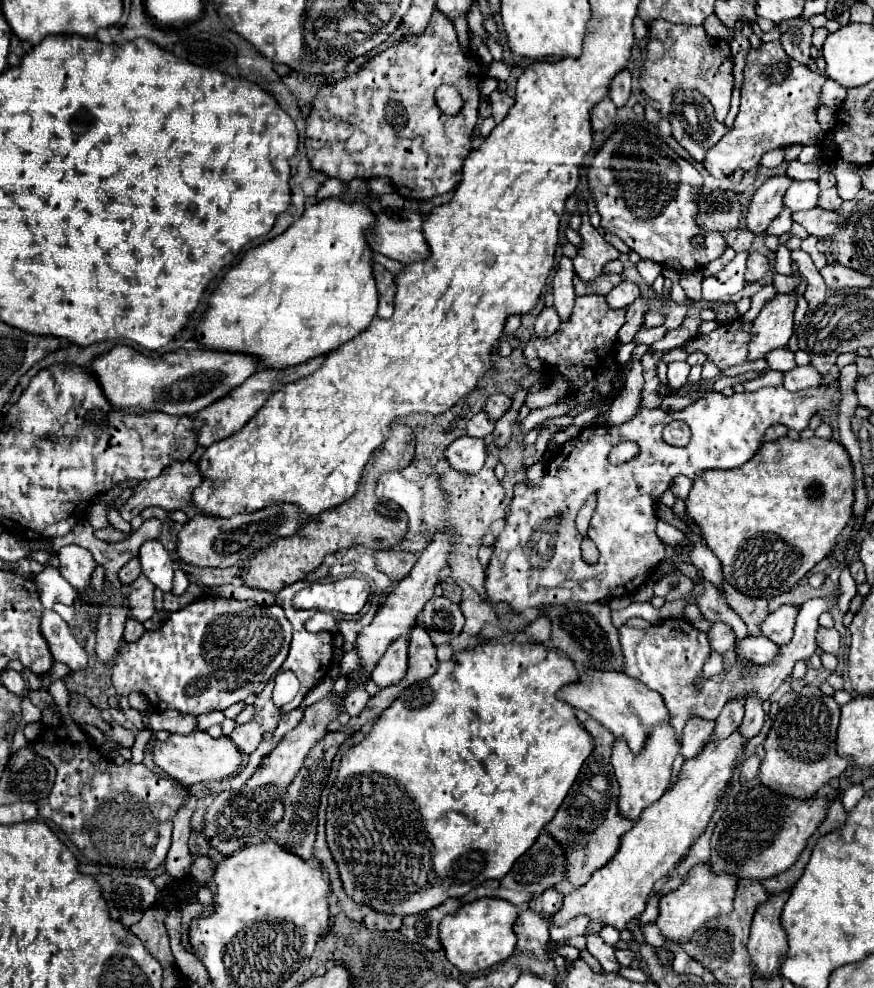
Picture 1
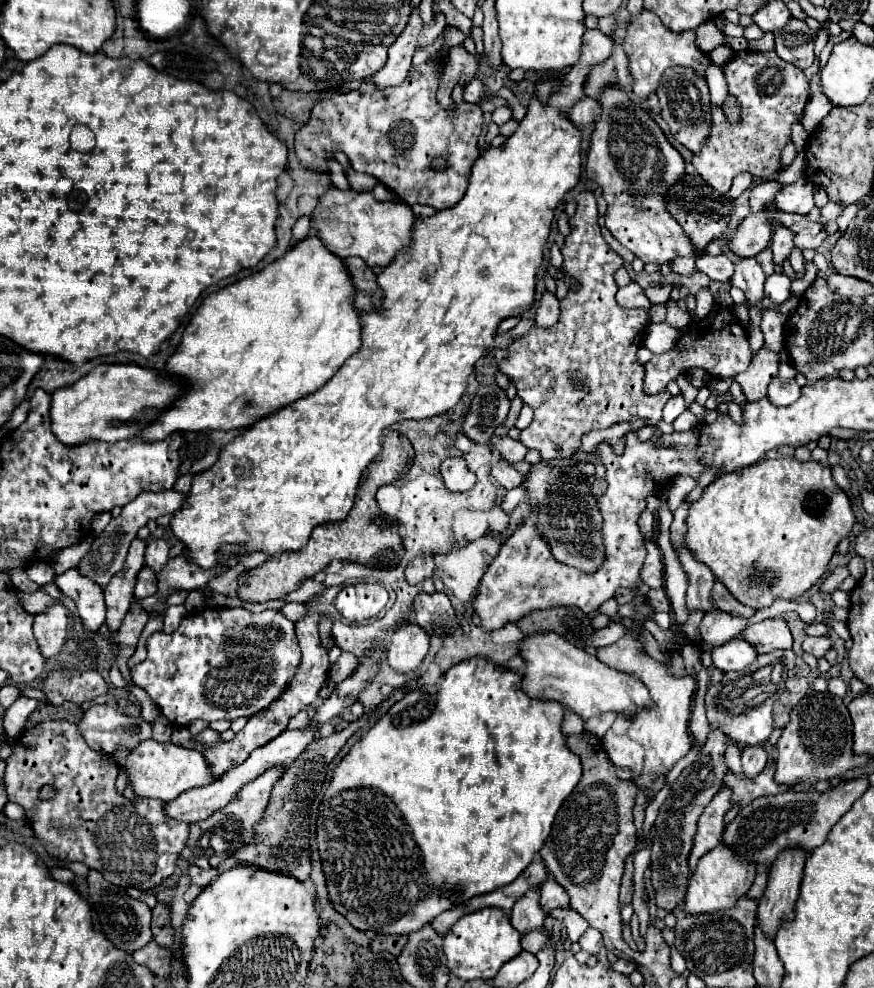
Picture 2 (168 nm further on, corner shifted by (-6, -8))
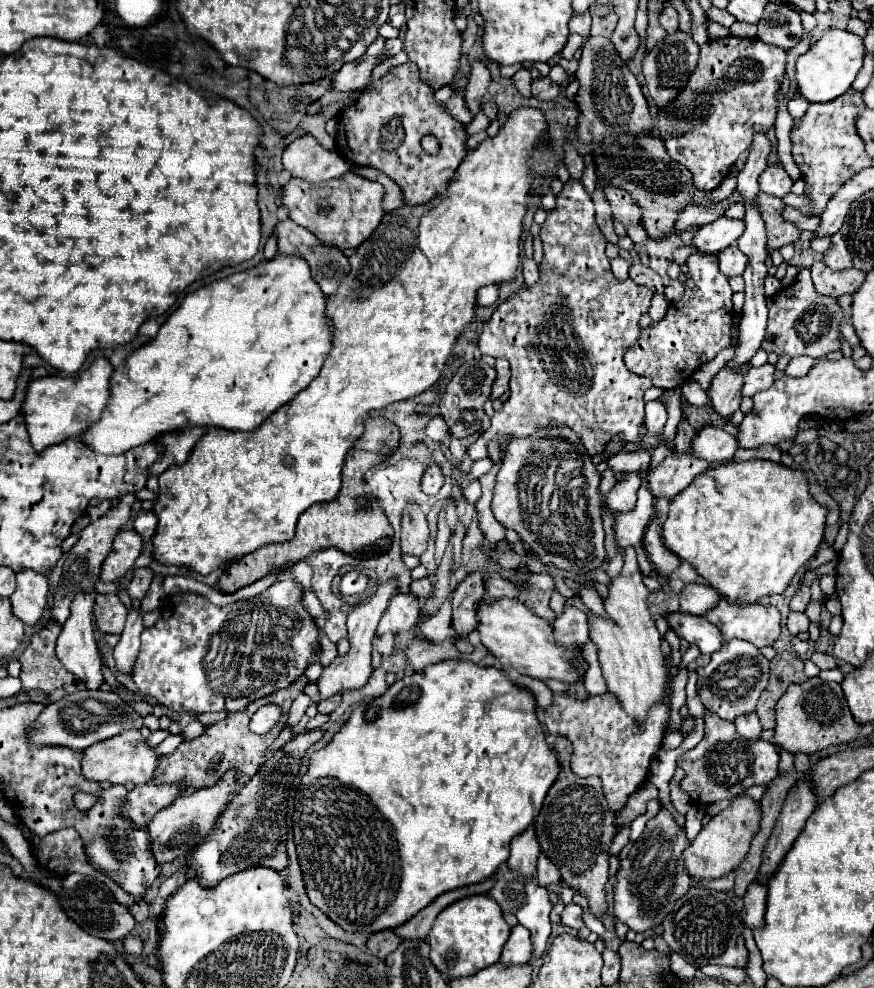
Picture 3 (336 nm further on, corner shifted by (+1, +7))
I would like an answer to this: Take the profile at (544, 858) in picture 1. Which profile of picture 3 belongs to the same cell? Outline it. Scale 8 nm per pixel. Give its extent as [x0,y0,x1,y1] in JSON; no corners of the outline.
[395,878,495,938]

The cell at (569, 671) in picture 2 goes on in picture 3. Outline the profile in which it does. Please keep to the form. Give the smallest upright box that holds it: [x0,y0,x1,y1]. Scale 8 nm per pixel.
[479,600,585,686]

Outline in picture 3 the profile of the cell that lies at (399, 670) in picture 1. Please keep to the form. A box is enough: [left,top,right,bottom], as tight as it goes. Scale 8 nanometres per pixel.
[377,594,419,636]

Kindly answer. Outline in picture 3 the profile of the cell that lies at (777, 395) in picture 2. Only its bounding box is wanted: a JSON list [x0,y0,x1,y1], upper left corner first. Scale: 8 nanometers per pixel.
[741,364,777,396]

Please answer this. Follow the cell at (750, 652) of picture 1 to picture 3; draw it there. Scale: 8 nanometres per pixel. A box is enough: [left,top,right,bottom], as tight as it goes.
[669,612,723,654]

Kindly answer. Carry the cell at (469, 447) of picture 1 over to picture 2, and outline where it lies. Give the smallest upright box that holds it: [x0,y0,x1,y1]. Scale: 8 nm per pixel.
[440,457,476,493]

